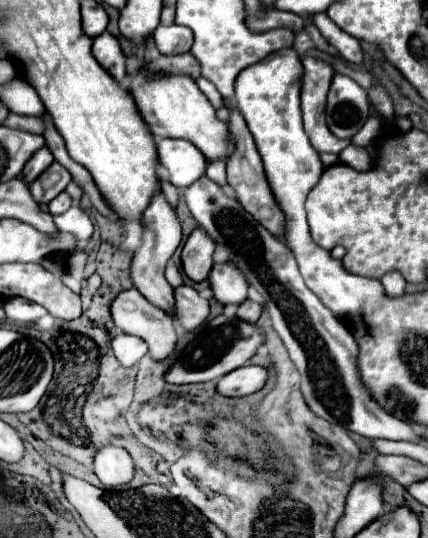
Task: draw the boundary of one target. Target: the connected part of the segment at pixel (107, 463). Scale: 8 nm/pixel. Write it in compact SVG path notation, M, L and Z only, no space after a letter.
M102 446L94 454L94 474L108 488L128 484L134 474L134 464L130 454L120 446Z

